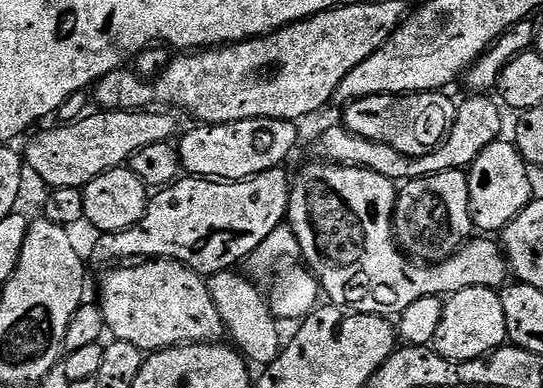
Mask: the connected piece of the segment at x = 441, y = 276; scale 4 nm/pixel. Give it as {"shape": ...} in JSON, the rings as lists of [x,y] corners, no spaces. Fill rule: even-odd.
{"shape":[[[318,164],[305,166],[300,171],[299,178],[294,178],[286,224],[290,225],[293,235],[297,235],[302,260],[306,268],[319,280],[320,290],[328,302],[340,307],[353,307],[357,313],[402,315],[410,305],[417,303],[417,299],[422,297],[438,298],[439,293],[450,295],[457,291],[465,291],[465,287],[478,285],[498,290],[508,284],[509,266],[498,240],[471,239],[452,257],[446,257],[438,263],[420,263],[408,257],[395,240],[393,222],[397,196],[396,182],[368,169],[356,169],[353,165]]]}

